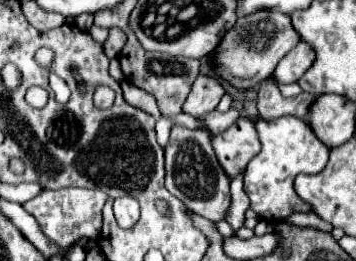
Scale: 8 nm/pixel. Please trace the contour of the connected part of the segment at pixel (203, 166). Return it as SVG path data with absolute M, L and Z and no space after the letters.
M175 125L171 129L169 143L165 145L165 169L167 169L165 187L171 195L181 199L193 213L205 219L211 221L225 219L231 205L231 193L229 193L231 179L227 179L227 173L219 165L207 131Z

